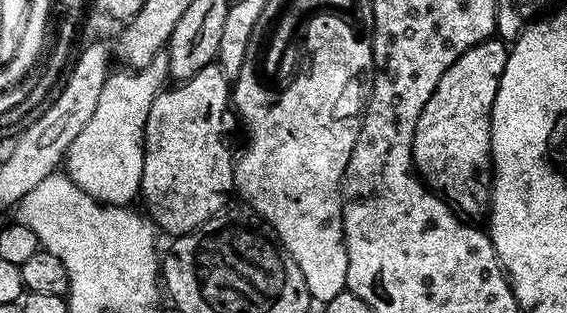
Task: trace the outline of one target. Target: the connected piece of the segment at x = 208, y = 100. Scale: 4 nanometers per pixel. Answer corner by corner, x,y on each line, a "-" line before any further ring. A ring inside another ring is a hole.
217,65
200,69
192,77
170,86
158,92
152,101
152,109
148,109
141,194
144,199
146,195
146,203
150,206
149,218
161,230
163,227
170,237
177,237
197,231
202,224
213,219
223,210
230,194
236,191
236,151
234,155
230,148
234,143
236,115
232,110
231,80

